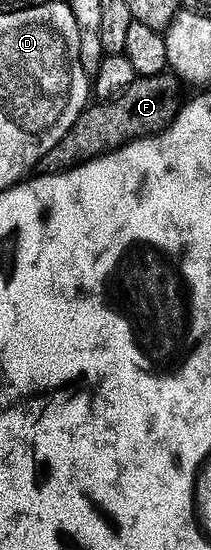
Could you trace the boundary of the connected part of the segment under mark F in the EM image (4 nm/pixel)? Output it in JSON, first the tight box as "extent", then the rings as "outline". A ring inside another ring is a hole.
{"extent":[40,73,182,175],"outline":[[[169,73],[150,79],[138,78],[130,82],[118,97],[102,102],[97,107],[93,105],[82,110],[67,137],[63,137],[63,141],[59,141],[59,145],[55,145],[55,149],[51,149],[51,153],[47,153],[47,157],[41,162],[40,174],[63,175],[75,167],[82,167],[84,163],[92,163],[95,159],[111,155],[128,143],[160,135],[181,112],[181,90],[182,84]]]}

